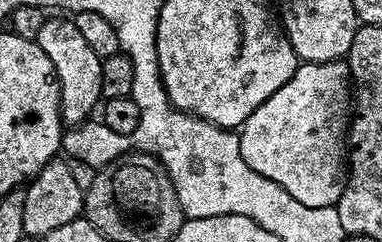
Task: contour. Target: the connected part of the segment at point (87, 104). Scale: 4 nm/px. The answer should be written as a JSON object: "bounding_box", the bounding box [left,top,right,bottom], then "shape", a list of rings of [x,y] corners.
{"bounding_box":[37,16,103,127],"shape":[[[48,16],[45,24],[41,27],[37,41],[41,52],[45,52],[45,56],[49,56],[49,60],[53,60],[55,65],[57,80],[59,81],[59,91],[63,95],[61,98],[61,112],[63,113],[64,123],[68,127],[72,127],[88,121],[94,115],[91,114],[94,110],[96,113],[97,107],[101,102],[100,99],[103,98],[103,93],[101,92],[101,64],[103,59],[96,58],[93,48],[89,48],[89,44],[85,44],[85,39],[79,35],[72,19],[67,16]]]}

